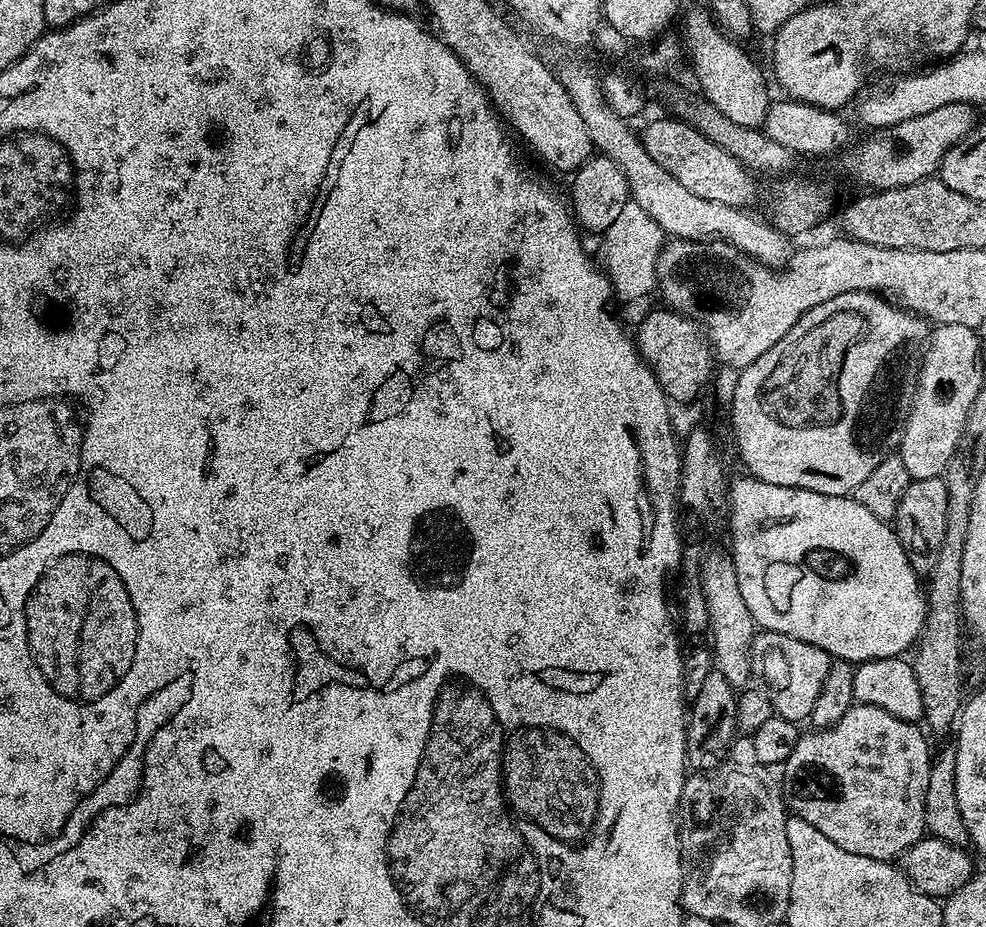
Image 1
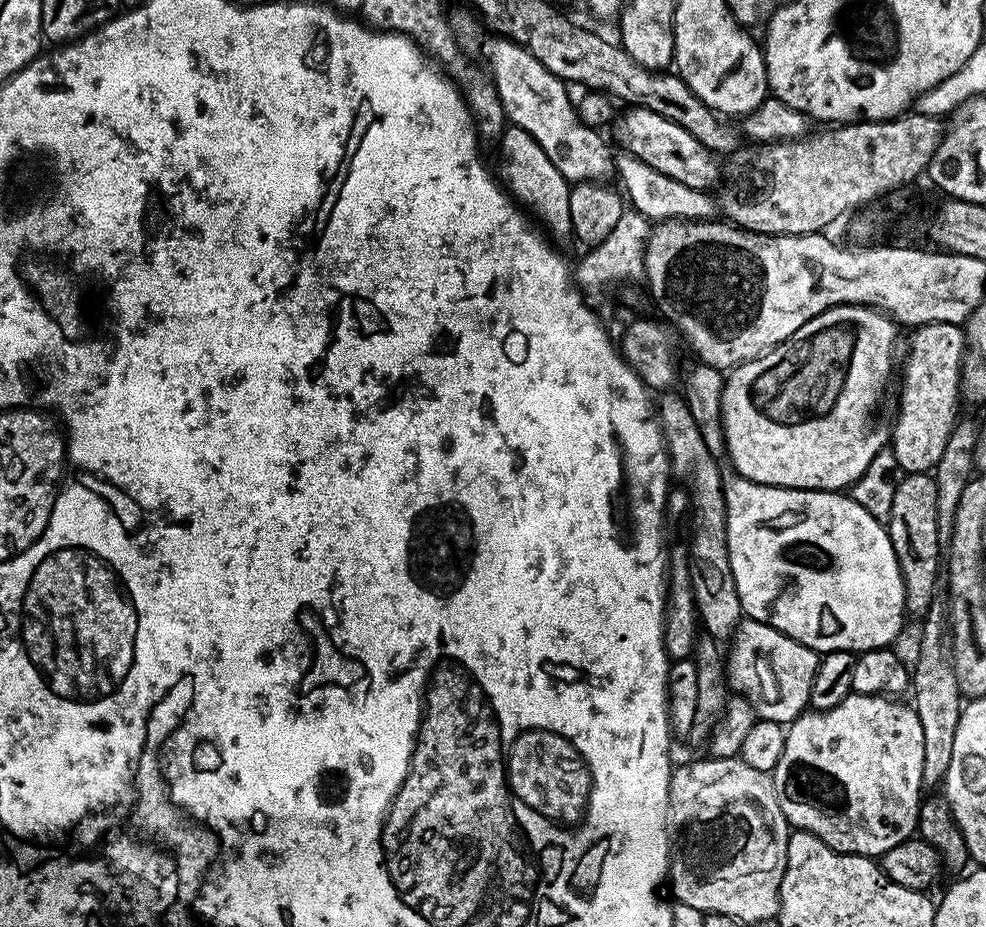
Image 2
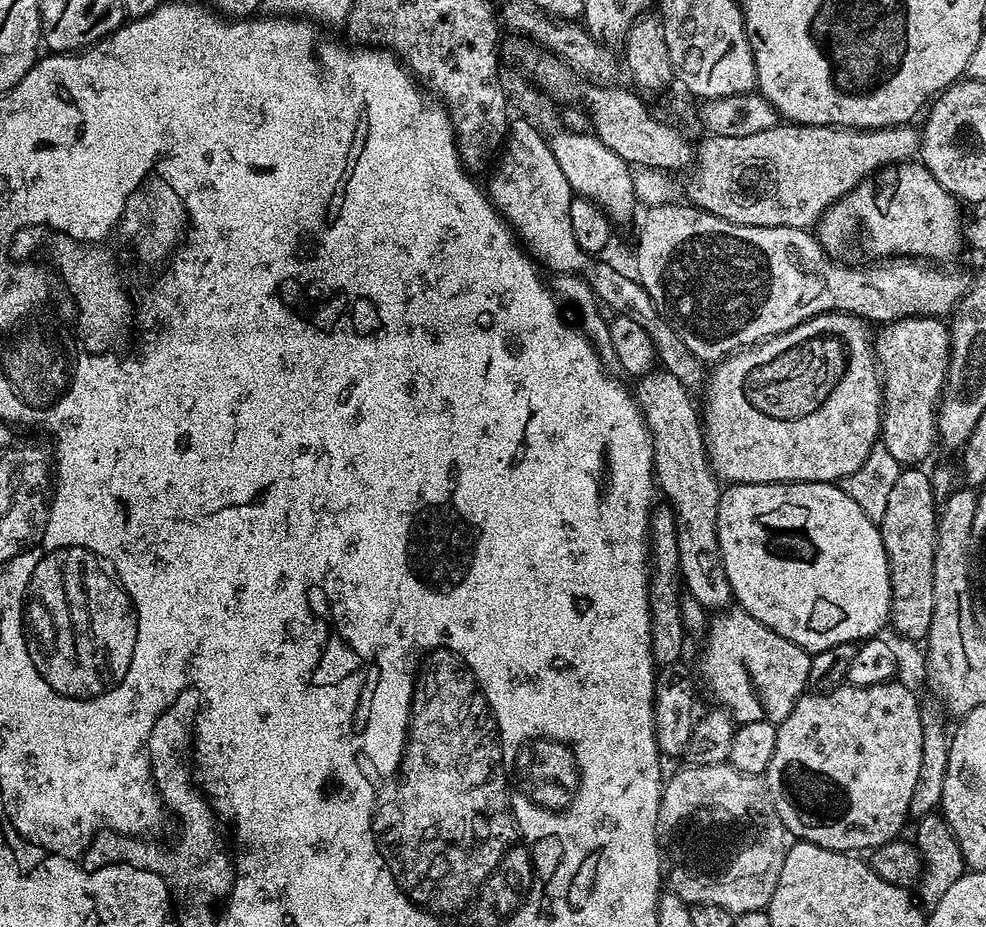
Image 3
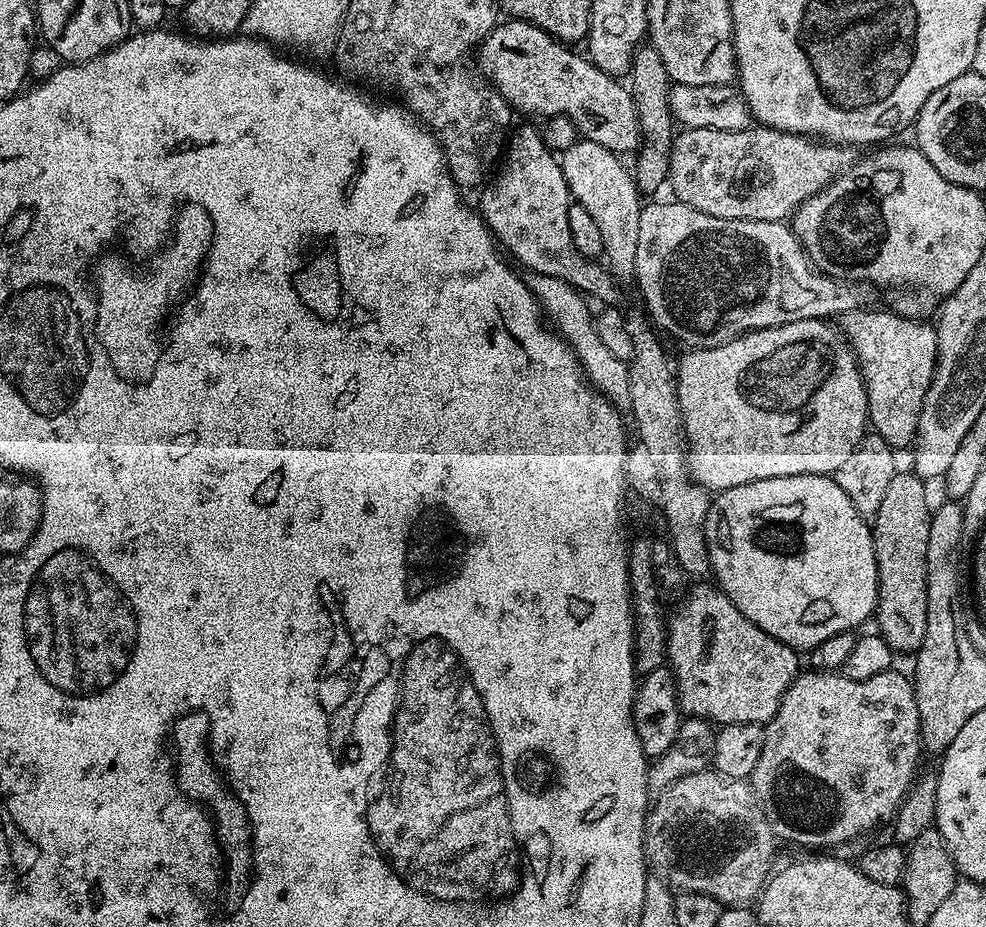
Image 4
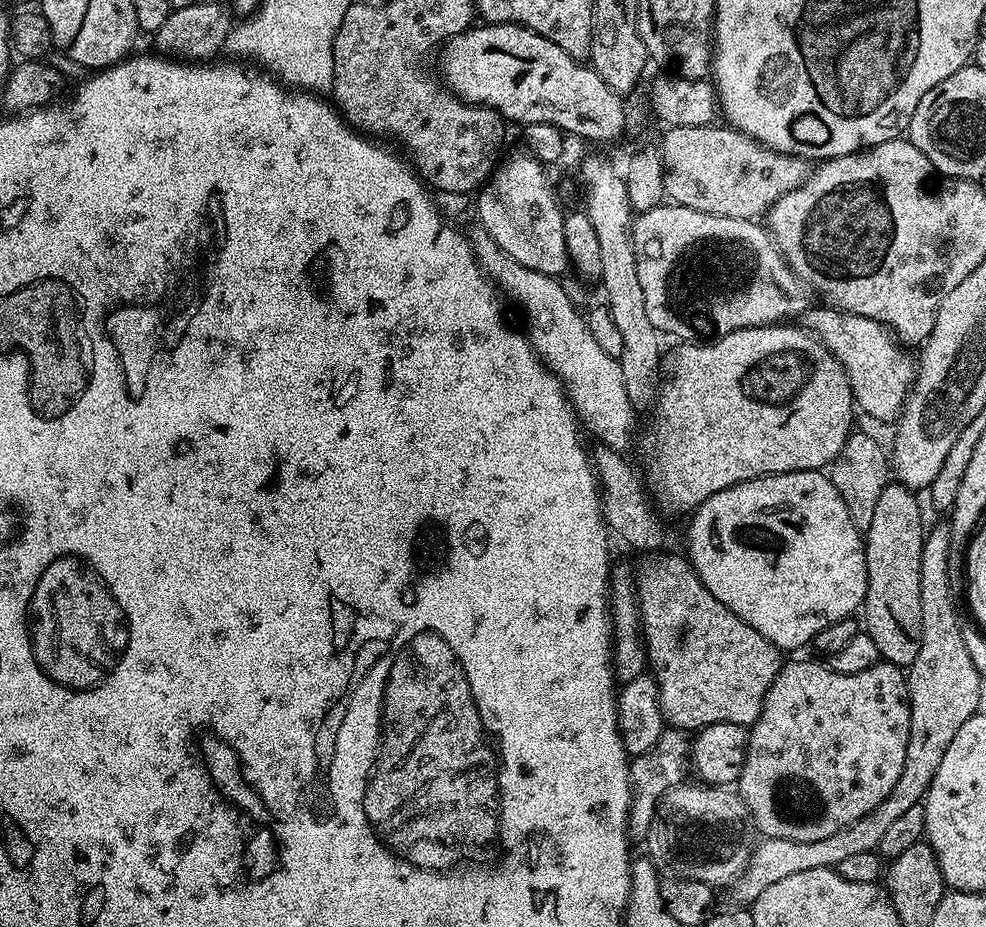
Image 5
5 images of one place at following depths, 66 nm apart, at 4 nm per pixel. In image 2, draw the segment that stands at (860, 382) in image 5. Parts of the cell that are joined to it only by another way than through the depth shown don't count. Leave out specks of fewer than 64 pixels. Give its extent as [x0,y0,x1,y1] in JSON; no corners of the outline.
[890,324,966,473]

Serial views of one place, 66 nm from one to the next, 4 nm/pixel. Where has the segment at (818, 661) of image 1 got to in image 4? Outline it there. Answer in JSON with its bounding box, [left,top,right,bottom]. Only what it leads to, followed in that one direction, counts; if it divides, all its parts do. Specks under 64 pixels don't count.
[667,582,802,726]

